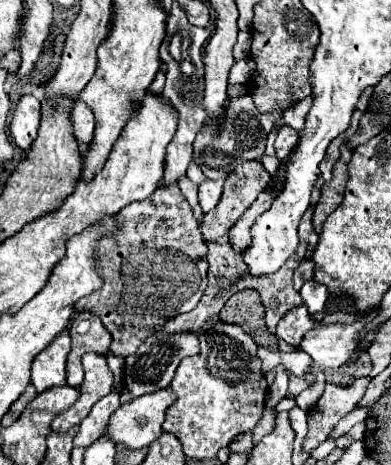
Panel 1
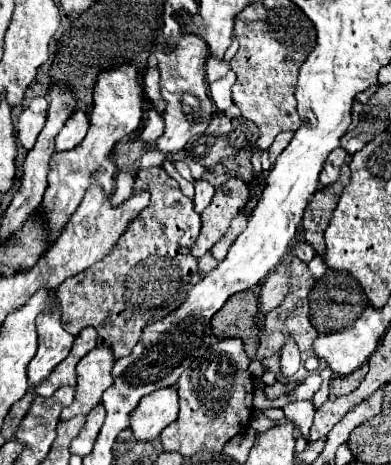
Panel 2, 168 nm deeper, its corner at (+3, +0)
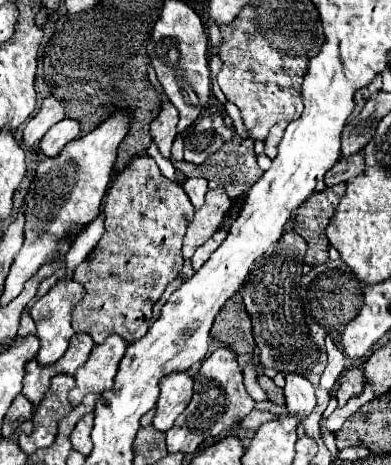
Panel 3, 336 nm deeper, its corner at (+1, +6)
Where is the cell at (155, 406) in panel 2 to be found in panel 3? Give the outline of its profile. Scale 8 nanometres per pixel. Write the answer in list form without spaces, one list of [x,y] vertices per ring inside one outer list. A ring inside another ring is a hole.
[[[170,373],[160,381],[160,395],[156,401],[156,415],[152,425],[158,431],[168,431],[176,417],[186,409],[192,397],[192,377],[186,373]]]

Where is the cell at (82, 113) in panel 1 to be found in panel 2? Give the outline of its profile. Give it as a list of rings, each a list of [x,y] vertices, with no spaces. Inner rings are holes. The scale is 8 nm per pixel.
[[[82,111],[74,113],[56,135],[56,151],[74,149],[84,139],[86,131],[88,131],[88,117]]]

